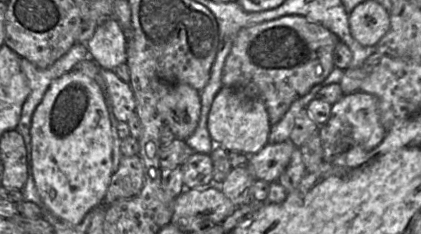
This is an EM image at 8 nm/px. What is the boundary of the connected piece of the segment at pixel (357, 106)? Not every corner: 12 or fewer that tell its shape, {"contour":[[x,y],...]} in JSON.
{"contour":[[343,95],[319,128],[323,161],[372,150],[387,131],[376,96]]}

